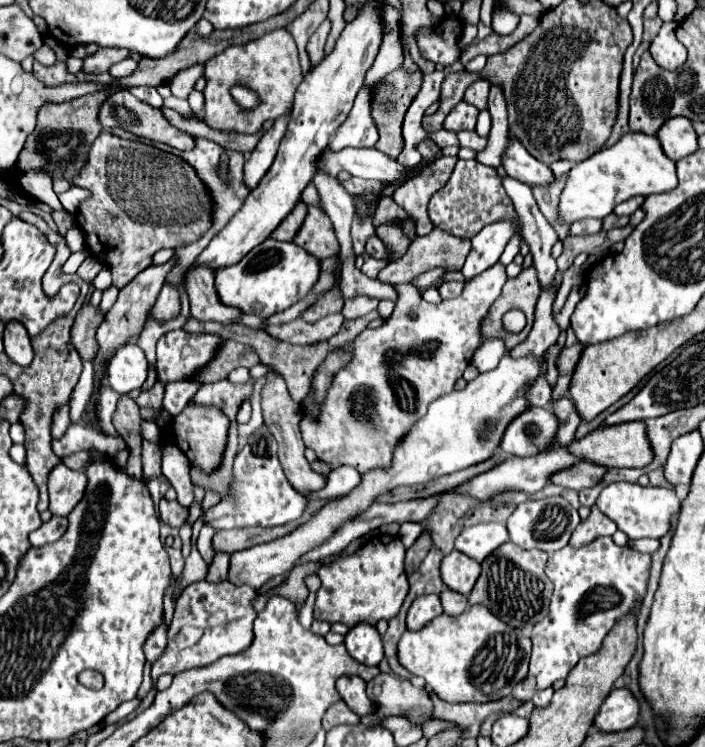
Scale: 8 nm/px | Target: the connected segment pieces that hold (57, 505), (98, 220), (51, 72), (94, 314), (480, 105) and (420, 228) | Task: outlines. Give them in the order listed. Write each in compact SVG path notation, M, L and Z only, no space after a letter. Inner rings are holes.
M58 465L52 469L48 479L48 493L50 493L50 511L52 515L68 517L70 511L80 503L86 489L86 475L66 465Z
M100 133L100 135L96 137L96 143L92 143L92 151L88 153L88 167L84 167L84 171L80 171L80 175L76 175L76 179L72 179L72 185L82 187L82 189L88 189L88 191L92 193L88 199L80 201L80 205L78 205L78 211L76 211L78 225L80 225L80 229L84 231L86 249L90 251L90 255L92 255L94 259L98 259L100 263L104 263L104 265L110 269L112 279L114 279L114 285L116 285L118 289L122 289L124 285L128 285L140 271L144 271L146 267L150 267L150 265L152 265L152 255L154 255L156 251L166 249L166 247L176 249L176 247L180 247L180 245L192 243L192 241L196 241L196 239L210 227L210 205L212 205L212 201L210 201L210 195L208 195L206 187L204 187L202 181L196 177L196 171L194 171L188 163L184 163L180 157L176 157L176 155L172 155L172 153L164 153L164 151L160 151L160 149L156 149L156 147L152 147L152 145L140 143L140 141L120 139L120 137L112 135L112 133Z
M34 63L34 75L44 83L44 85L62 85L62 83L74 83L76 75L68 73L64 63L56 63L52 67L42 67L40 63Z
M84 305L80 313L76 315L74 327L72 327L72 345L80 353L84 361L92 361L98 351L96 343L96 329L102 323L104 315L98 311L98 307Z
M479 78L468 87L463 100L474 105L478 110L487 109L490 85L486 79Z
M440 157L436 163L424 167L416 179L408 180L394 192L394 201L416 221L418 235L428 235L434 229L428 219L428 201L444 183L448 183L456 161L456 157Z

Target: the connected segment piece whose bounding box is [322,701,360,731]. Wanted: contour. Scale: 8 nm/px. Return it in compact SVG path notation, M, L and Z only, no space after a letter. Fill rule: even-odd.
M338 701L334 707L328 707L328 711L324 713L324 719L322 719L322 727L326 731L330 731L332 727L338 727L338 725L344 725L344 723L352 723L356 725L360 721L360 717L356 713L352 713L344 701Z

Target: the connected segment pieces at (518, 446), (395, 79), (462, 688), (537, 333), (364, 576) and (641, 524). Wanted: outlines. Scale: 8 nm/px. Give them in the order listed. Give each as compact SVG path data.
M532 407L508 425L500 447L516 457L546 453L556 447L558 425L558 417L550 409Z
M398 67L394 69L392 73L388 73L386 77L380 79L380 83L374 87L374 93L372 93L372 119L378 127L378 143L376 143L376 149L390 155L390 157L398 157L402 147L404 147L404 139L402 139L402 121L404 121L404 115L412 103L412 99L416 97L416 93L420 91L420 85L422 85L422 71L406 71L404 67Z
M470 605L462 615L450 617L442 613L432 619L432 623L420 631L404 631L398 641L398 661L412 675L418 675L426 681L426 685L448 703L486 703L498 701L510 695L512 687L524 679L528 673L528 655L532 651L532 641L522 635L520 629L512 629L500 619L496 619L488 607Z
M556 289L554 291L542 291L538 305L536 305L536 319L532 325L532 331L528 335L526 341L522 341L518 347L514 347L510 353L514 357L524 357L528 353L534 353L538 357L544 355L544 351L556 343L558 335L560 335L560 327L552 317L552 301L556 297Z
M378 535L372 541L362 545L356 553L352 553L344 559L338 559L332 565L324 565L316 571L322 581L322 587L316 593L316 605L314 605L314 617L318 621L328 621L328 623L338 621L348 627L354 627L356 623L362 623L362 621L376 625L380 619L392 619L394 615L398 615L402 601L408 595L408 579L404 573L404 551L406 549L404 549L400 537Z
M612 483L602 489L596 507L610 517L620 531L628 535L628 539L642 539L642 537L652 537L660 539L670 531L672 517L680 509L680 499L676 497L674 489L664 489L664 487L640 487L638 483Z

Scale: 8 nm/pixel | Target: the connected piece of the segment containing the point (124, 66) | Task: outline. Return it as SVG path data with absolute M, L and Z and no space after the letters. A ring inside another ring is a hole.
M124 59L124 61L120 61L120 63L116 63L116 65L112 65L110 67L110 75L114 77L114 79L120 79L120 77L128 77L134 69L136 69L136 61L134 59Z

